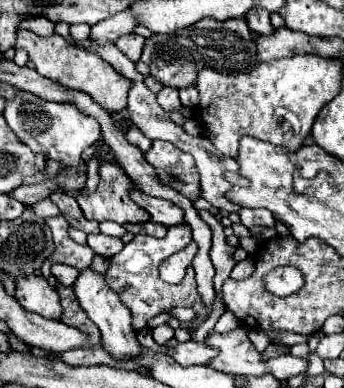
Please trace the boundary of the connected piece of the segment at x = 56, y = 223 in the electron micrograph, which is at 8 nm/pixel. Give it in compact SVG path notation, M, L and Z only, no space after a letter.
M47 219L53 231L53 241L55 249L51 256L46 259L41 268L42 275L47 279L49 277L49 268L54 263L71 265L78 270L89 267L92 263L94 252L87 245L75 243L68 234L69 223L65 219Z

